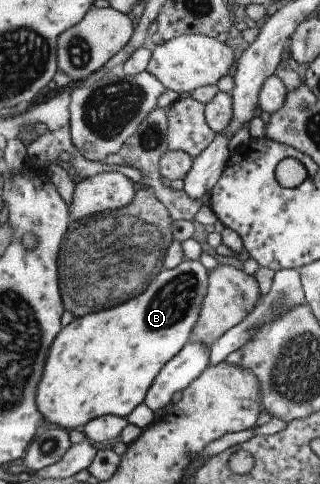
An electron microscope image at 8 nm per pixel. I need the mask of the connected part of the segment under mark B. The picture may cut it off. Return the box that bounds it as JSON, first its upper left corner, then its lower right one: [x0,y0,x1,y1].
[34,260,207,431]

